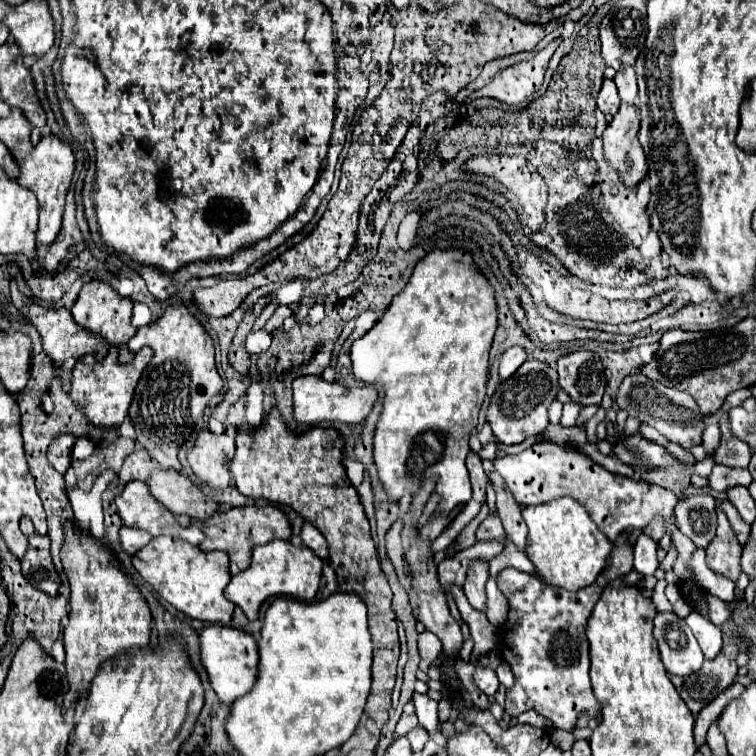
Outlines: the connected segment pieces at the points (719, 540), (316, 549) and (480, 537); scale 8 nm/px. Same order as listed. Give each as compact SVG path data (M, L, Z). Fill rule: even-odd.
M717 511L717 535L715 539L707 545L707 565L719 575L725 575L733 581L737 581L741 573L739 557L741 557L741 545L735 537L733 527L729 525L725 513Z
M303 523L301 539L303 539L303 545L307 545L319 559L327 559L327 543L315 527L311 527L309 523Z
M489 515L478 527L476 531L477 541L488 541L497 539L504 542L506 533L498 516Z

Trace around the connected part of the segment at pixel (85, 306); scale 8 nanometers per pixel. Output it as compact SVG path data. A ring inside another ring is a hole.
M91 281L85 283L75 305L71 307L71 315L75 319L75 323L95 335L99 335L101 339L107 341L109 347L117 347L119 349L119 363L131 363L133 361L133 353L127 347L127 341L135 335L135 327L131 325L131 309L133 309L133 301L127 297L121 297L119 293L115 293L109 285L99 283L99 281Z

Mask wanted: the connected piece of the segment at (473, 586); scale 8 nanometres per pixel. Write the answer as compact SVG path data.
M471 563L463 591L471 603L473 609L485 613L487 609L487 595L485 595L485 583L489 577L489 565L487 563Z

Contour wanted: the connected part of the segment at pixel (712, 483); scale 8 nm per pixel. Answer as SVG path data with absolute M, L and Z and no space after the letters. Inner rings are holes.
M715 465L711 475L709 475L709 487L723 493L731 487L749 487L751 485L751 475L747 469L735 469L735 467L725 467L725 465Z

